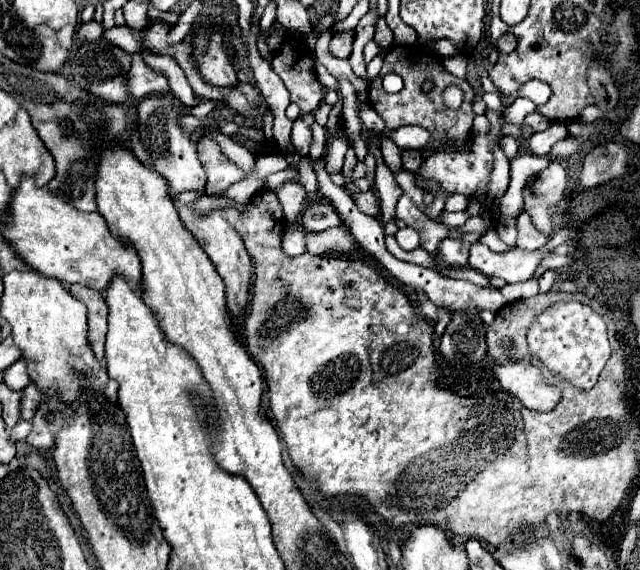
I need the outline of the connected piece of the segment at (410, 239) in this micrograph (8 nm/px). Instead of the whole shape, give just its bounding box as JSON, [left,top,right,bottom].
[395,229,419,251]

